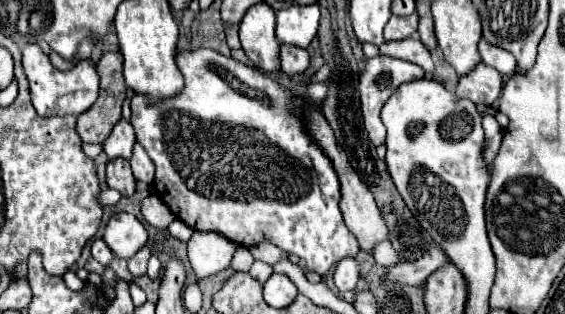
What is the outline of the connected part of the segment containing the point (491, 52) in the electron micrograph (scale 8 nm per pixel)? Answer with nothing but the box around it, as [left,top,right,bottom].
[478,40,516,74]

